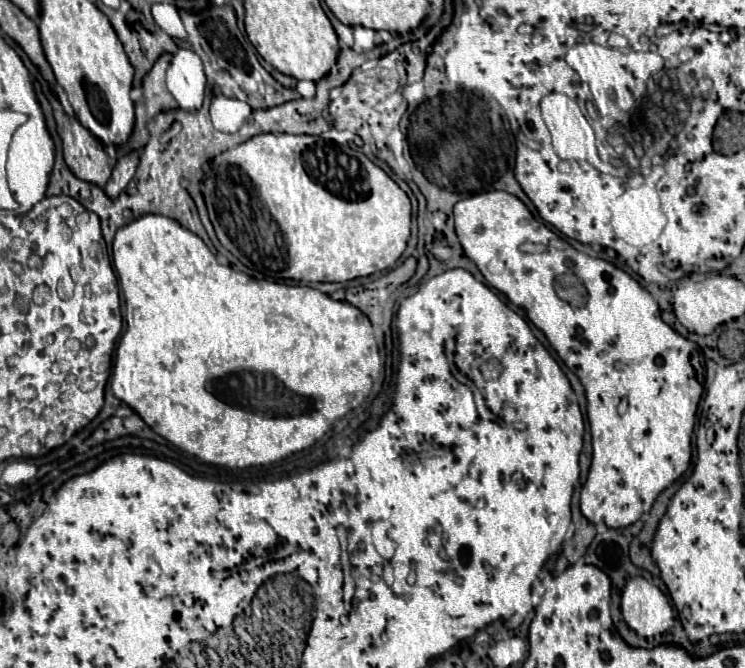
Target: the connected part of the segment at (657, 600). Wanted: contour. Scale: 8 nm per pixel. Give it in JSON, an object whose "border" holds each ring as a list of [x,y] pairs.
{"border":[[[643,576],[627,582],[621,594],[621,610],[627,626],[641,638],[665,634],[675,622],[667,592]]]}

